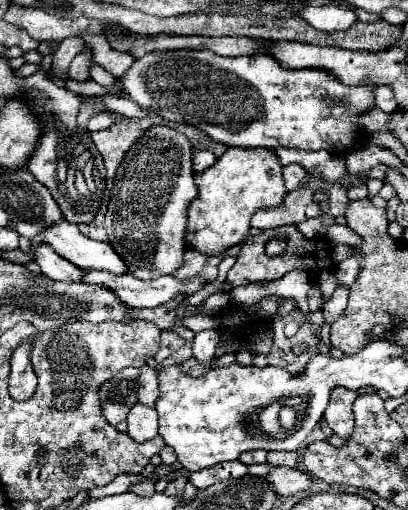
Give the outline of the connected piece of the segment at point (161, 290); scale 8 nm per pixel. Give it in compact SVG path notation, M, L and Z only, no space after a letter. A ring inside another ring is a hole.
M83 271L83 281L85 283L103 283L115 295L131 307L159 307L177 295L193 295L201 291L203 287L211 285L211 281L205 281L201 275L189 277L189 279L177 279L173 275L163 275L151 281L137 279L133 275L117 277L115 273L101 273L101 271Z

